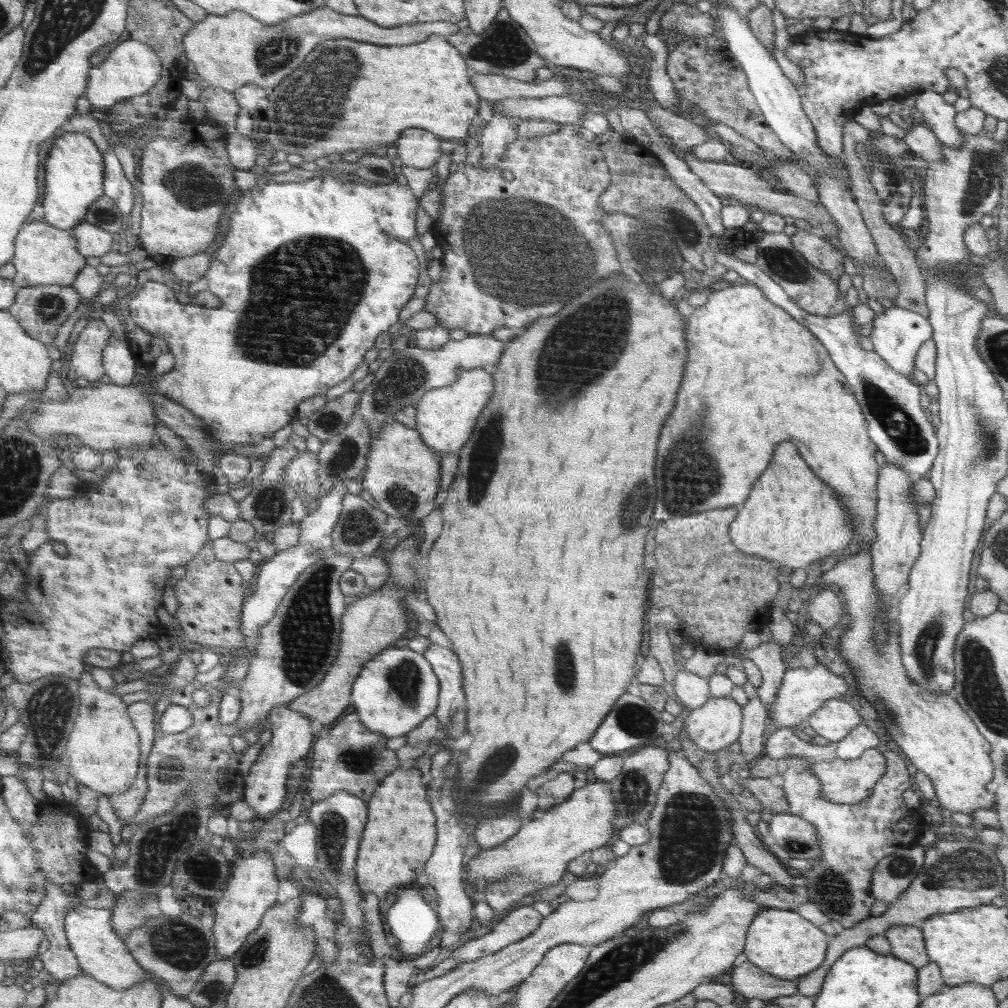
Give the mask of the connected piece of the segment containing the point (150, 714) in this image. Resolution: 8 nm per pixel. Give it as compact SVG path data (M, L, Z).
M136 702L128 707L128 712L136 724L136 730L140 734L140 750L142 750L141 759L149 758L155 746L158 722L156 720L156 711L158 711L157 702Z

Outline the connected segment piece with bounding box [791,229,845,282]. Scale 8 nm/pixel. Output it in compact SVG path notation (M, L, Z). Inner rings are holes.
M801 229L791 236L791 241L794 249L802 254L809 264L826 272L835 282L838 282L842 270L845 270L845 267L842 266L844 256L838 248L834 248L830 242L822 240L819 233L814 236Z

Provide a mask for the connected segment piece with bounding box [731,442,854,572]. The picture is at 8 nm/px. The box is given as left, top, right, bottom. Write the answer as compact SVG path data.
M788 442L776 448L772 468L756 480L752 496L748 496L740 516L736 516L736 524L732 524L731 540L736 540L736 544L744 548L744 553L776 561L794 572L797 568L819 562L820 558L836 550L846 549L852 534L854 528L850 516L842 501L838 500L838 493L808 468L798 448Z

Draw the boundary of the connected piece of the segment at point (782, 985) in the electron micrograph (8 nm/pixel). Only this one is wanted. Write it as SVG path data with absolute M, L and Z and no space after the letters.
M748 960L734 966L731 978L734 990L747 999L772 1001L778 997L798 993L798 981L772 976Z

